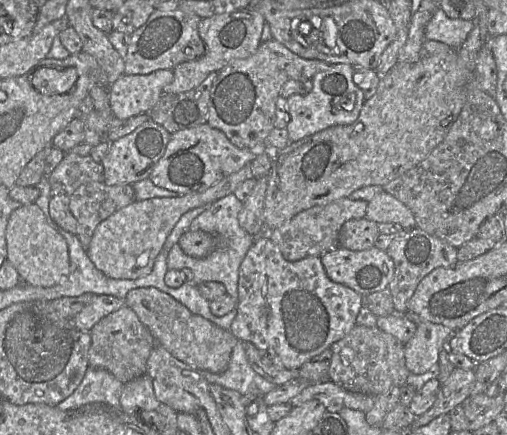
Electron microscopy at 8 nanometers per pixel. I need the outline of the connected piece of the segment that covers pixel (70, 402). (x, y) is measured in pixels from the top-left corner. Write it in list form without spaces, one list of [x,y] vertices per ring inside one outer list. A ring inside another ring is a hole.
[[[89,366],[76,390],[56,407],[67,411],[87,404],[102,403],[121,409],[122,388],[123,383],[110,372]]]

